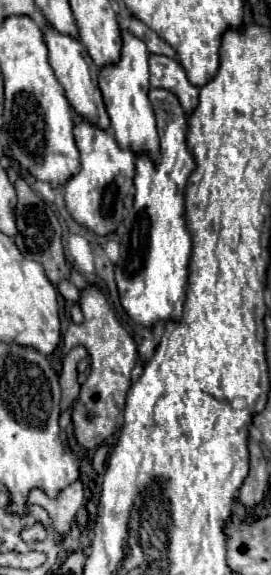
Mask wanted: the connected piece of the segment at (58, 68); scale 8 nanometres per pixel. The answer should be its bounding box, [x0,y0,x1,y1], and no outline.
[42,21,110,129]

